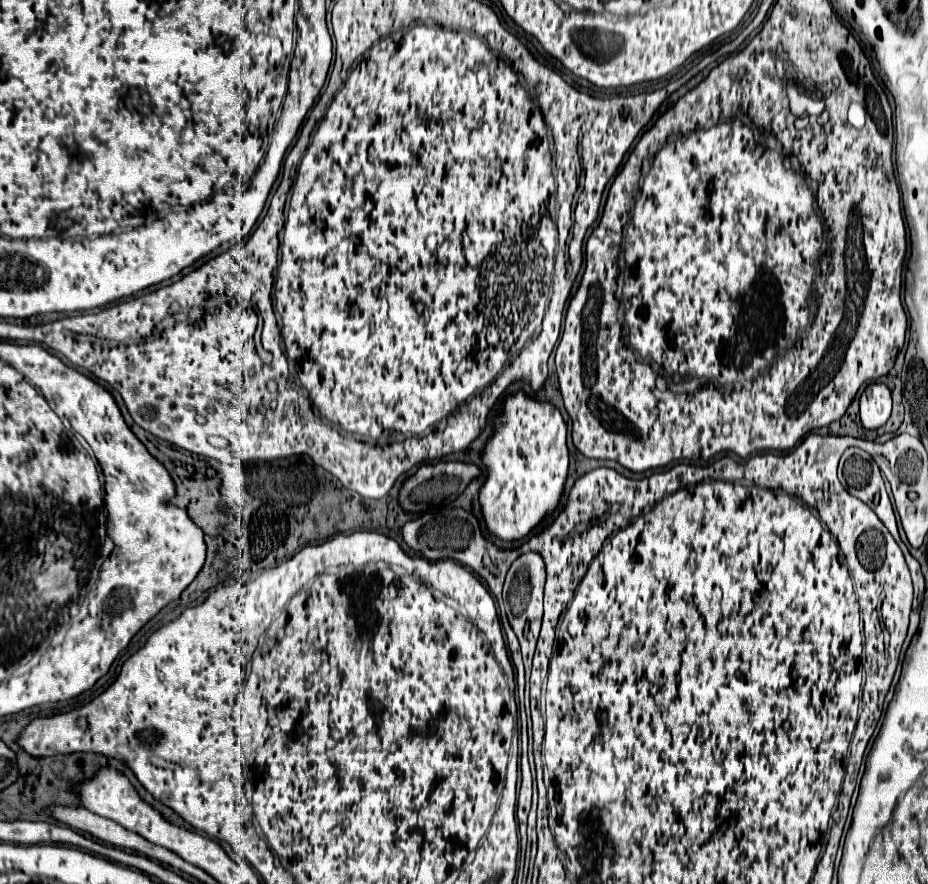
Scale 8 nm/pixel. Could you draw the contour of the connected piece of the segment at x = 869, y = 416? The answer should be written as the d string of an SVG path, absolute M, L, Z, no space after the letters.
M872 382L860 396L860 420L864 428L874 430L886 424L892 412L892 398L890 390L884 384Z

